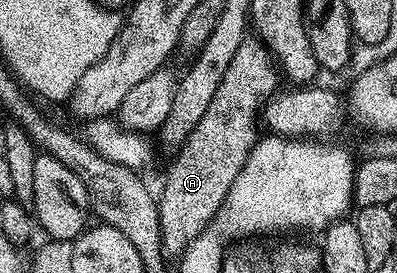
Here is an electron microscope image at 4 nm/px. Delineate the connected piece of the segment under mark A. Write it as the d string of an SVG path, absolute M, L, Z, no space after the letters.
M258 38L244 39L243 44L237 49L237 53L233 55L229 69L225 71L221 85L217 85L217 93L213 93L213 101L209 101L209 109L205 109L205 117L201 117L201 121L197 121L193 133L187 135L187 142L176 154L180 155L176 157L175 164L168 169L167 180L163 183L163 192L158 192L159 232L164 256L182 256L185 248L207 229L215 214L219 212L223 198L229 193L237 173L241 173L247 155L255 147L257 142L255 122L257 124L260 122L261 108L276 93L279 79L281 80L281 75L270 51L259 42Z

